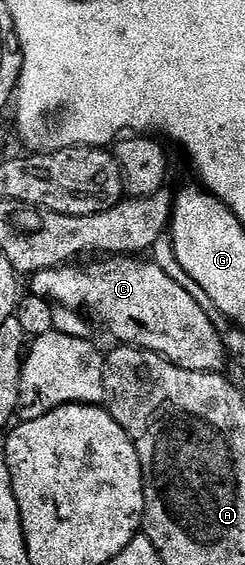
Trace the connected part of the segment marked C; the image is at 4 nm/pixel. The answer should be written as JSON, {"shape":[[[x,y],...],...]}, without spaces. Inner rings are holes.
{"shape":[[[146,258],[99,260],[102,260],[99,264],[86,264],[83,268],[63,266],[33,273],[29,277],[29,295],[44,296],[55,305],[81,310],[99,325],[106,324],[107,330],[118,339],[115,341],[146,348],[184,370],[222,372],[225,369],[226,344],[209,316],[211,313],[184,286],[172,282],[158,264]]]}

